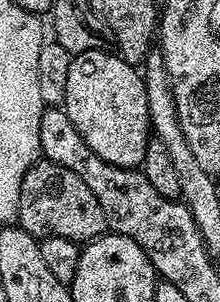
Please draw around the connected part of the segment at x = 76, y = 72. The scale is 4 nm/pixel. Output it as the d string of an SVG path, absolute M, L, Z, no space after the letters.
M101 49L73 55L70 74L66 76L66 97L62 106L66 117L70 117L70 125L78 129L82 141L86 141L86 145L90 145L90 149L94 149L102 161L110 161L110 165L119 167L139 168L143 164L152 129L146 105L146 85L143 74L133 64L127 63L119 53Z

